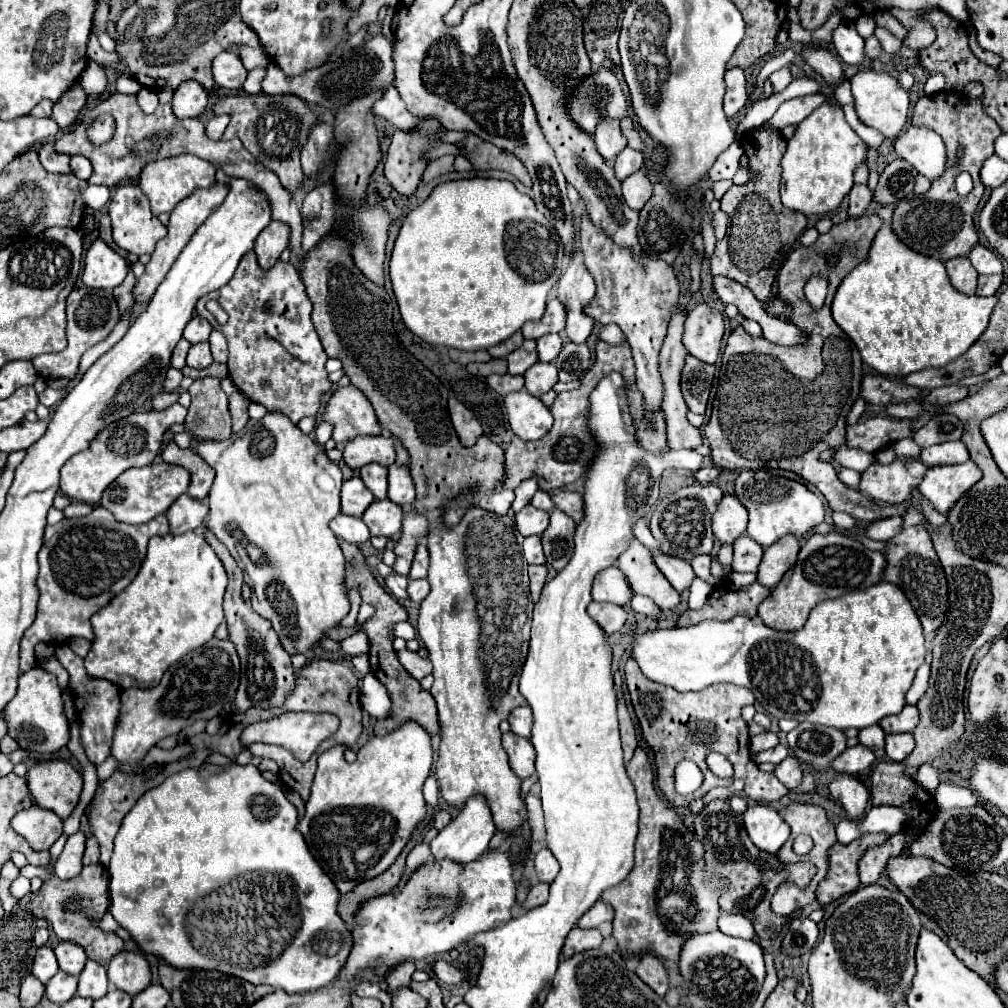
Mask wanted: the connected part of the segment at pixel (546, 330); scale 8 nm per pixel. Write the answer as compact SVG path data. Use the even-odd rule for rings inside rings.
M553 296L547 302L543 318L537 320L537 322L525 322L521 332L523 332L523 338L537 340L537 338L541 338L545 334L561 332L565 328L565 322L567 322L567 308L563 306L563 302L557 296Z

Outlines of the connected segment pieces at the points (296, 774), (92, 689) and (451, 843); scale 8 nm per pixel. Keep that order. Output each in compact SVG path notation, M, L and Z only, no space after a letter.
M249 744L247 750L253 756L261 756L261 758L271 758L279 764L281 768L281 782L291 788L297 790L299 796L303 800L309 798L311 792L311 782L313 782L313 774L317 768L317 756L314 753L307 762L301 762L295 758L293 752L285 750L283 746L271 746L271 744Z
M67 644L58 645L55 656L63 668L69 672L69 688L77 696L75 708L79 712L79 724L81 724L81 746L85 748L89 762L99 766L109 758L115 718L119 714L119 694L121 694L121 690L119 690L119 686L111 684L111 694L109 694L109 682L103 680L103 678L91 678L87 674L85 666L83 666L83 658L77 656Z
M475 796L475 798L469 798L467 806L459 812L459 816L447 828L443 828L437 834L437 838L431 840L431 844L429 844L431 854L435 856L435 860L449 858L451 862L457 862L457 864L469 864L487 850L487 844L493 834L495 834L495 826L493 826L491 810L483 796Z

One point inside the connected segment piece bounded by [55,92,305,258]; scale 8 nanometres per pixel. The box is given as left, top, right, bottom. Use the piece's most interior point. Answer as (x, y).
(140, 138)

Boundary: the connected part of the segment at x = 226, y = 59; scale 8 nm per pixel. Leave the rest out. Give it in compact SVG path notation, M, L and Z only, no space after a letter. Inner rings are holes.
M225 50L213 62L213 78L219 86L229 88L229 90L237 90L245 82L247 70L243 68L243 64L235 52ZM235 84L241 84L241 86L235 86Z

